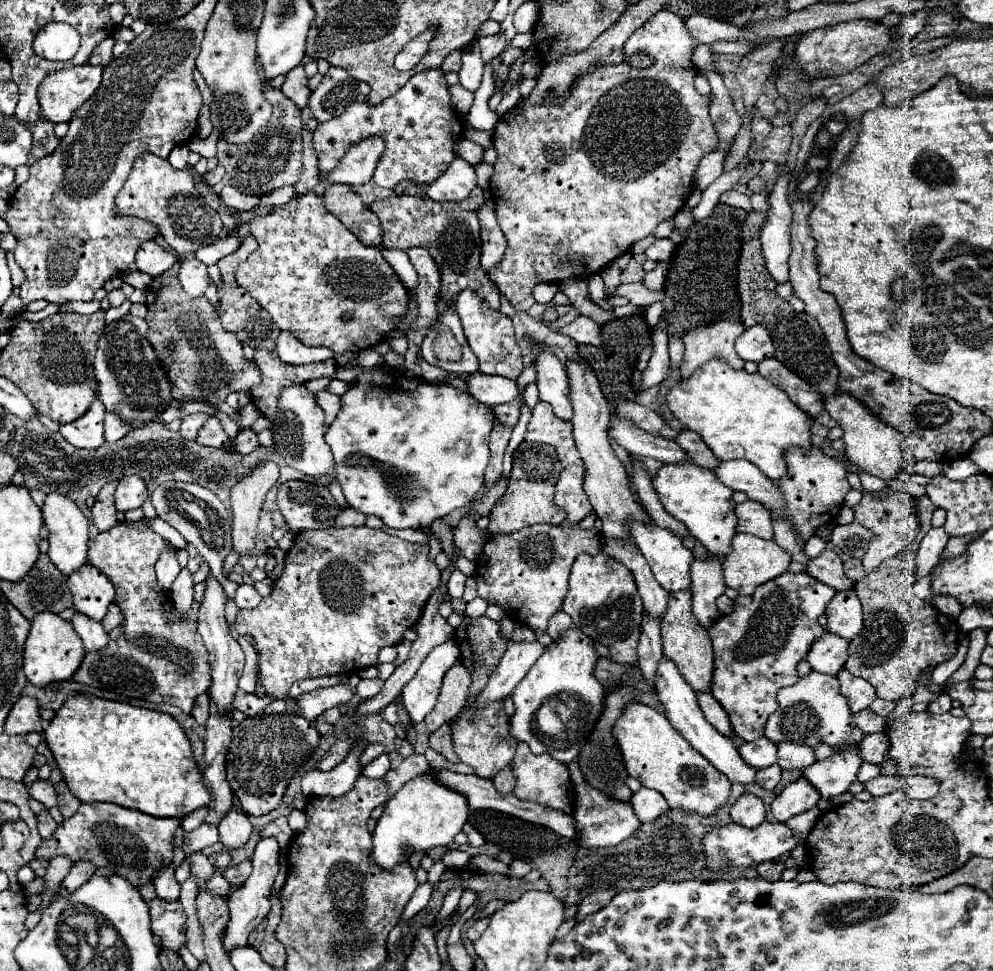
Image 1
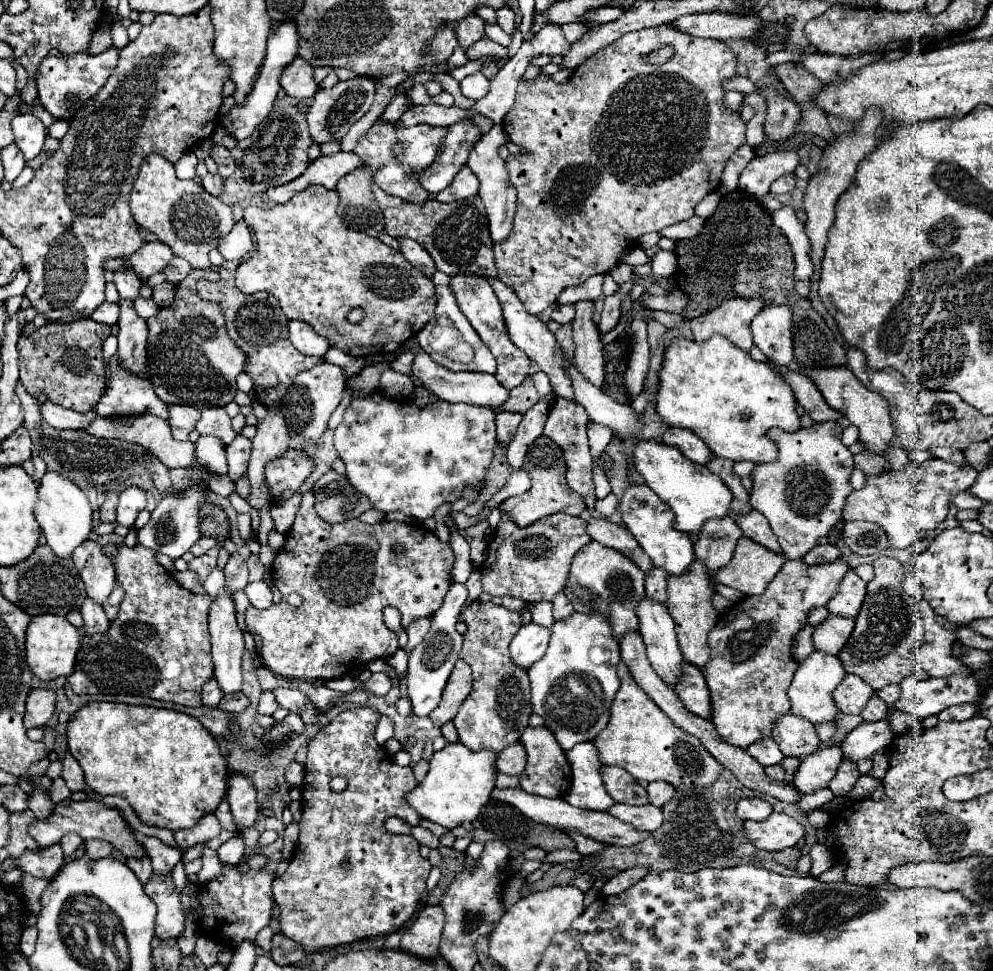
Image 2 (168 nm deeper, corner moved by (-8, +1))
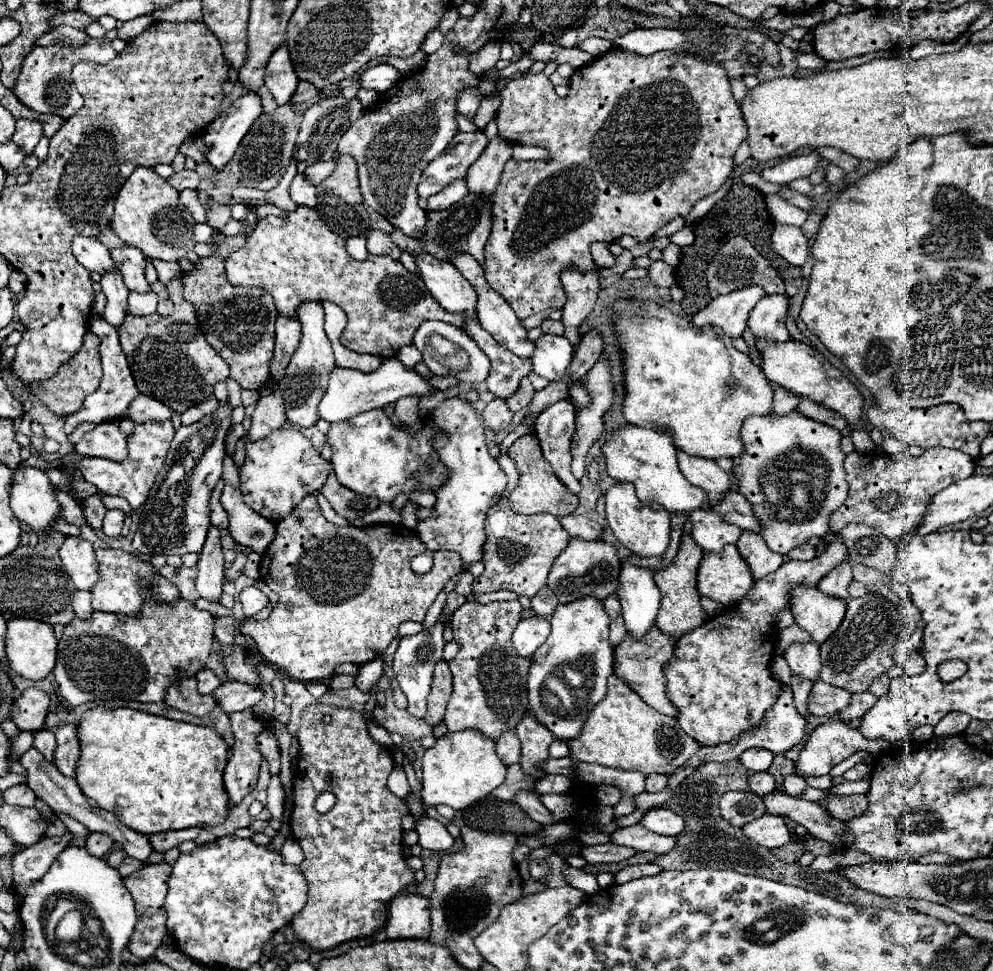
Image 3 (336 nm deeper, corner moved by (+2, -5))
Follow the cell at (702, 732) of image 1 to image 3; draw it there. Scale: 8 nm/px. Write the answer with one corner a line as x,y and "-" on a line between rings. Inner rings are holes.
631,562
621,564
617,594
623,606
623,618
627,632
633,636
645,636
655,624
659,608
659,588
653,582
653,572

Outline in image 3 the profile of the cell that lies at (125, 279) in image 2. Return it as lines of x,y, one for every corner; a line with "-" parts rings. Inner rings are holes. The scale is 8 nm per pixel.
75,236
75,238
71,240
71,250
73,250
73,256
75,256
89,272
105,274
107,270
113,270
113,268
115,268
109,250
107,250
97,238

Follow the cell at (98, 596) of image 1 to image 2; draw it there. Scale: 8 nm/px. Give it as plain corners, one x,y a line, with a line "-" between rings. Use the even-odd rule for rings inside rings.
87,540
73,554
73,562
79,570
81,580
85,582
85,592
97,604
105,604
109,594
115,588
115,568
103,556
101,546
93,540

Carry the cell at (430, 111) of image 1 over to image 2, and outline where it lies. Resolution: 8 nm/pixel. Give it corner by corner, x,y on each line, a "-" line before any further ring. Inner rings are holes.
461,120
447,126
447,136
439,146
437,158
419,174
417,182
433,194
445,190
455,174
467,164
467,154
479,136
479,128
471,120

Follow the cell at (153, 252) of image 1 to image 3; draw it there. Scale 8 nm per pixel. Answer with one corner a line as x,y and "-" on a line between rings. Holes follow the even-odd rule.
119,246
111,250
111,258
115,266
121,270
125,286
135,292
149,292
149,284
145,280
145,256
139,248

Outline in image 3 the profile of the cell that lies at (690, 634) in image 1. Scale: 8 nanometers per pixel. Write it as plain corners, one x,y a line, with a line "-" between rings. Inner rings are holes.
683,534
679,552
673,558
673,562
655,574
655,584
661,590
661,606
657,612
657,626
661,628
661,632
681,638
685,632
691,632
693,628
705,622
705,612
699,606
699,592
695,582
701,558
703,558
703,550
697,548
691,534

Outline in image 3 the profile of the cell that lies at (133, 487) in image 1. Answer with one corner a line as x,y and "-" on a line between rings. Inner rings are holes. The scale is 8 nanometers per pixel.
109,510
105,514
105,520
103,520
103,534
105,536
119,536
121,534
121,528
123,528
123,520
125,520
125,514
121,510

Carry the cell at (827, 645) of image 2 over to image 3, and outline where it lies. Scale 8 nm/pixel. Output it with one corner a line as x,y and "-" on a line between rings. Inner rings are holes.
795,586
789,592
789,610
795,622
807,630
817,644
823,644
843,622
847,602
827,596
815,586

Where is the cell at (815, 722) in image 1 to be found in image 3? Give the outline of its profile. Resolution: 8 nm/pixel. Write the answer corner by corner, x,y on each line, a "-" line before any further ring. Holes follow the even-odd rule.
793,642
785,652
783,658
787,660
789,668
793,674
809,678
809,680
817,680
817,672
821,670
821,660
819,660
819,646
813,642

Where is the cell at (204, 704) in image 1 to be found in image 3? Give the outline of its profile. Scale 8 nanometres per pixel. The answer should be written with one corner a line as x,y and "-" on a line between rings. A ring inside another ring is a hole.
203,668
203,670
197,672
197,682
199,682
199,692
201,694
213,694
213,690
221,684
209,668

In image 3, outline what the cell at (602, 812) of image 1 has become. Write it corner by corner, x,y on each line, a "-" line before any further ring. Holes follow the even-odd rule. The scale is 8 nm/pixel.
655,808
641,820
641,826
645,826
651,832
657,832
657,834
677,836
679,832
685,830
685,820
675,812
669,812
665,808

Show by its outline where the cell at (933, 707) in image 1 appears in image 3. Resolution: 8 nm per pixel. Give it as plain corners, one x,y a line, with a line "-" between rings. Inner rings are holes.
951,712
949,716
945,716
945,720
941,720
941,724
935,726
935,732
933,736
935,738
945,738
945,736
957,736
957,734
965,734
967,726
971,724
971,716
965,716
965,714
957,714
957,712

